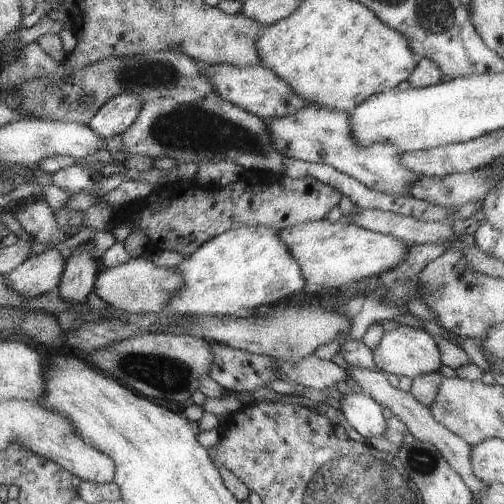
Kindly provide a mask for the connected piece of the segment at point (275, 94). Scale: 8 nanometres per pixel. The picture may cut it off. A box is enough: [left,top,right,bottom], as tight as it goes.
[205,63,312,121]

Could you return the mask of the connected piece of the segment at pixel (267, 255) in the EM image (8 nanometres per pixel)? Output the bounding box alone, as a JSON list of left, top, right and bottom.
[167,226,306,316]

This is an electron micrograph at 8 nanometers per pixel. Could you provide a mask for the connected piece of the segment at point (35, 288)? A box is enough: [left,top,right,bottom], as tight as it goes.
[4,250,66,297]

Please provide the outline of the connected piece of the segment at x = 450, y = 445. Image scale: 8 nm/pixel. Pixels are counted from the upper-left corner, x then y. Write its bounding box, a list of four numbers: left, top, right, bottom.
[346,365,485,496]

